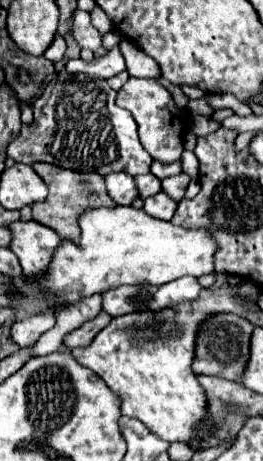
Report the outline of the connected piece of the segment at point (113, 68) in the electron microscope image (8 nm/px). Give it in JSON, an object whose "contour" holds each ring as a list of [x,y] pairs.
{"contour":[[[113,48],[107,54],[97,56],[91,62],[83,62],[79,58],[79,60],[69,60],[65,64],[65,72],[69,72],[69,74],[79,74],[81,72],[81,74],[87,74],[87,76],[103,78],[103,80],[109,80],[111,76],[115,76],[123,70],[125,70],[125,60],[123,60],[119,48]]]}

